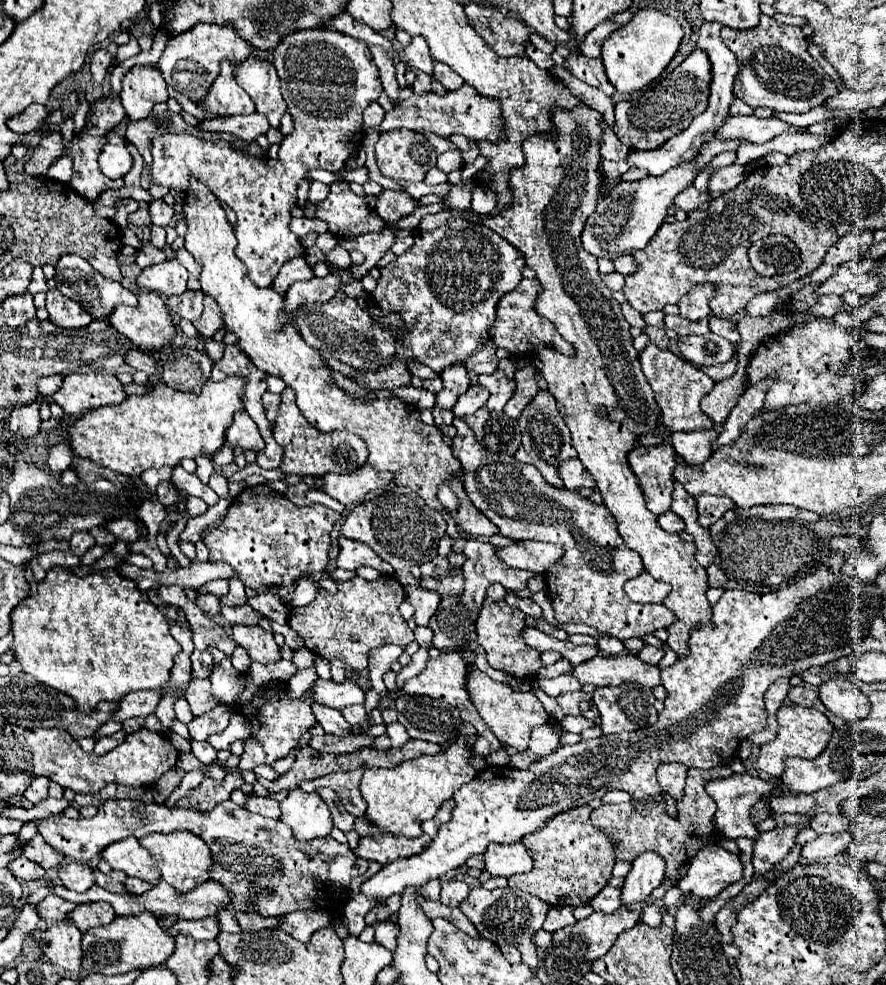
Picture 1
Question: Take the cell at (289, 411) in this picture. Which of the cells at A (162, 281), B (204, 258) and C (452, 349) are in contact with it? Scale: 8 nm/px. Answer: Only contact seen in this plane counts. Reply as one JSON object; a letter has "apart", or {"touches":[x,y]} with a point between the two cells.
{"A":"apart","B":{"touches":[326,431]},"C":"apart"}

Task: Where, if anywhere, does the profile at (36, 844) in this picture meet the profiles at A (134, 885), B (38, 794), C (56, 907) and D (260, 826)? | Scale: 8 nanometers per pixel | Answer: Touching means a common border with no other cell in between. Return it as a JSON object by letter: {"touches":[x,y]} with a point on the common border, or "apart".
{"A":"apart","B":"apart","C":"apart","D":{"touches":[52,845]}}

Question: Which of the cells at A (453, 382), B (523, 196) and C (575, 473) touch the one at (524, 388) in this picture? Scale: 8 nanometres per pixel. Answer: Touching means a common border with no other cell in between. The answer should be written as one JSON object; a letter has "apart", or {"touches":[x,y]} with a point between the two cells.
{"A":"apart","B":{"touches":[535,366]},"C":"apart"}

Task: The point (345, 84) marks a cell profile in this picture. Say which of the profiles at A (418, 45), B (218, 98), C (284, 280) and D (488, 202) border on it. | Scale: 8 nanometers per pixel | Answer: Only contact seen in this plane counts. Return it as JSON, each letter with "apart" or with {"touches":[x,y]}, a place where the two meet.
{"A":"apart","B":"apart","C":{"touches":[283,266]},"D":"apart"}

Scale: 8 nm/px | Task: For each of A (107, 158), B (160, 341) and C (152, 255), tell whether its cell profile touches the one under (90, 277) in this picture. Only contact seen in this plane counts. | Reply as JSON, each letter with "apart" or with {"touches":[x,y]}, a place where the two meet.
{"A":"apart","B":{"touches":[125,305]},"C":"apart"}

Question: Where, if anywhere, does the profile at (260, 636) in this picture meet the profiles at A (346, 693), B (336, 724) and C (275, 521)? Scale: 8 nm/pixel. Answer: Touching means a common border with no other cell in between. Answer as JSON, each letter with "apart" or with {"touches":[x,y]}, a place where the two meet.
{"A":"apart","B":"apart","C":"apart"}

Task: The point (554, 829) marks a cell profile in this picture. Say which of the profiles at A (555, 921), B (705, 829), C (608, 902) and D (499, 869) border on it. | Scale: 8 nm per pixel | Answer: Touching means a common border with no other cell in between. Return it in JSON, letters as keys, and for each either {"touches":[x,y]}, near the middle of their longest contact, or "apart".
{"A":{"touches":[562,906]},"B":{"touches":[605,833]},"C":{"touches":[598,893]},"D":{"touches":[531,859]}}

